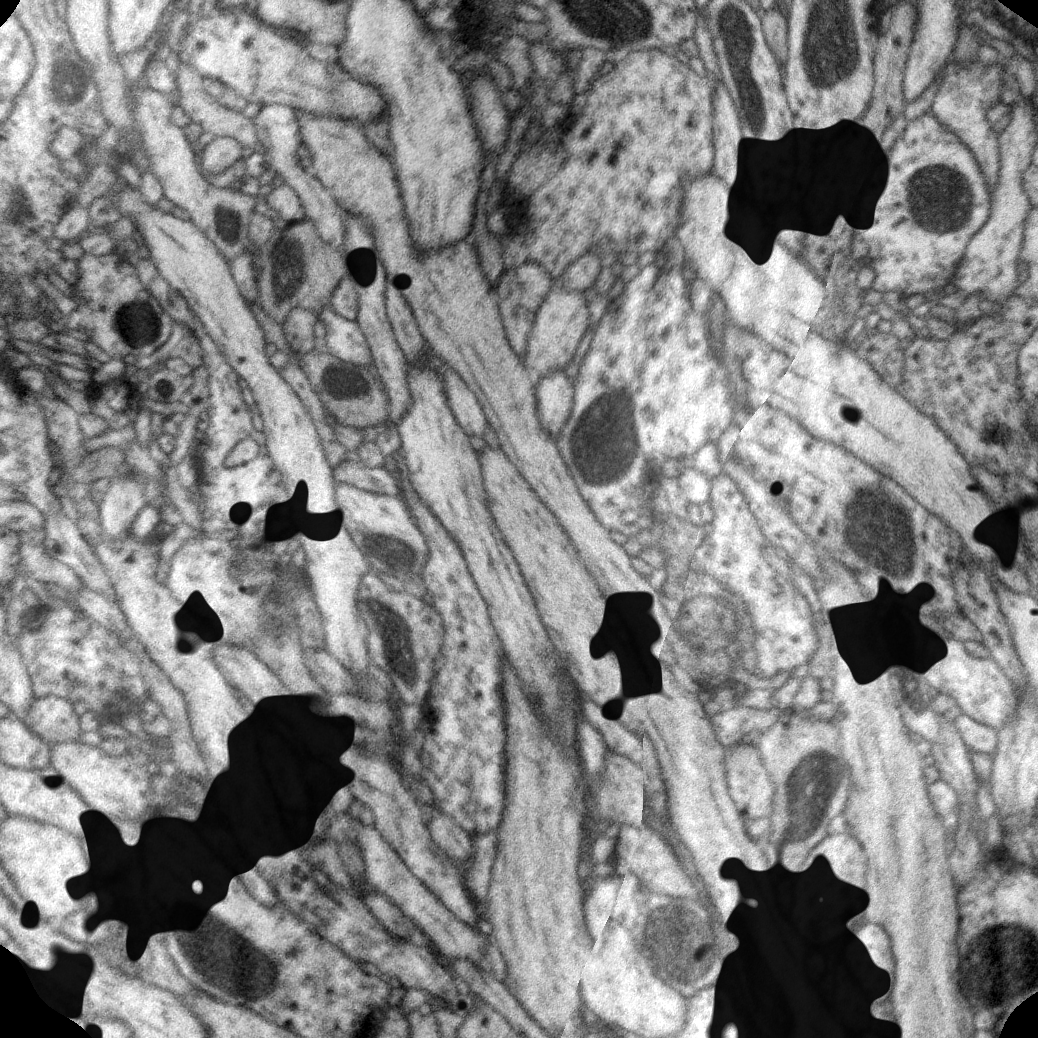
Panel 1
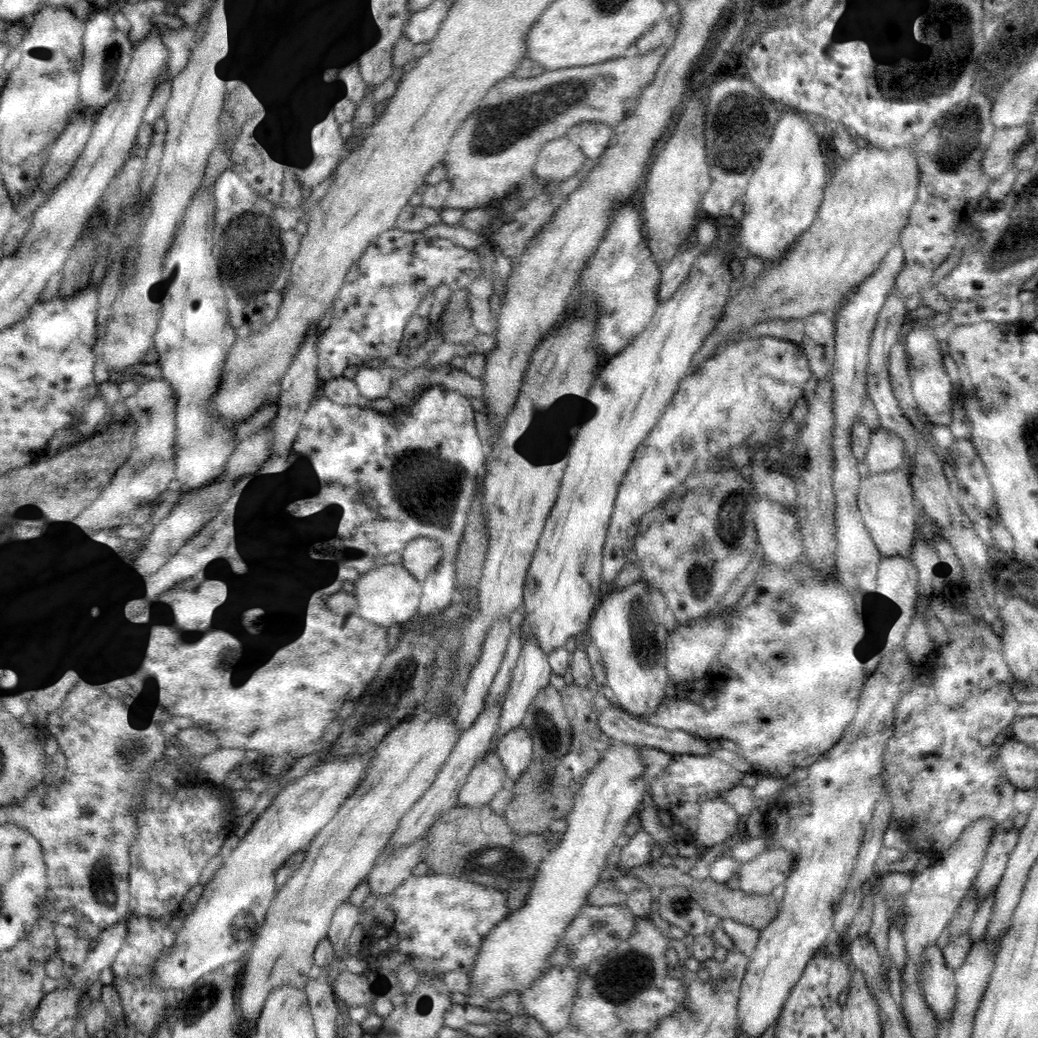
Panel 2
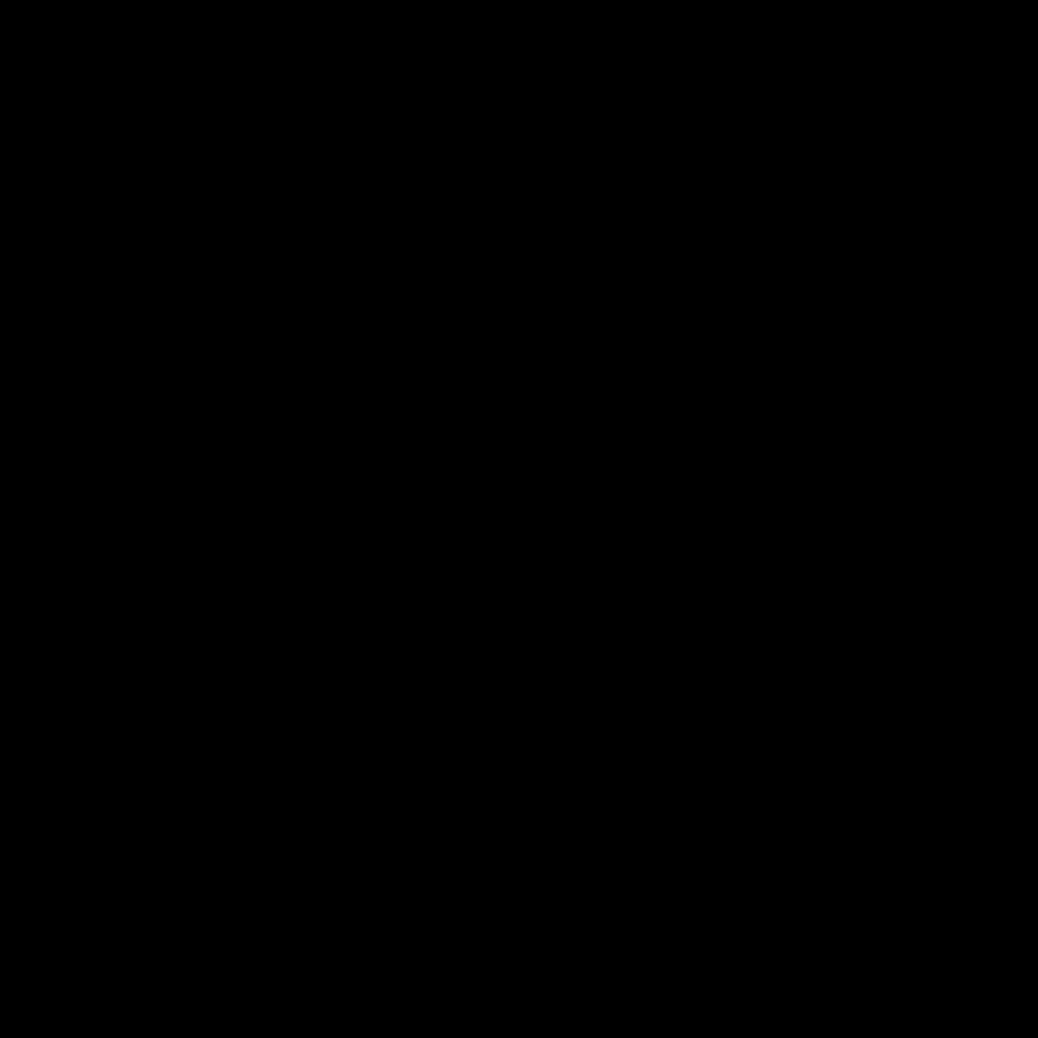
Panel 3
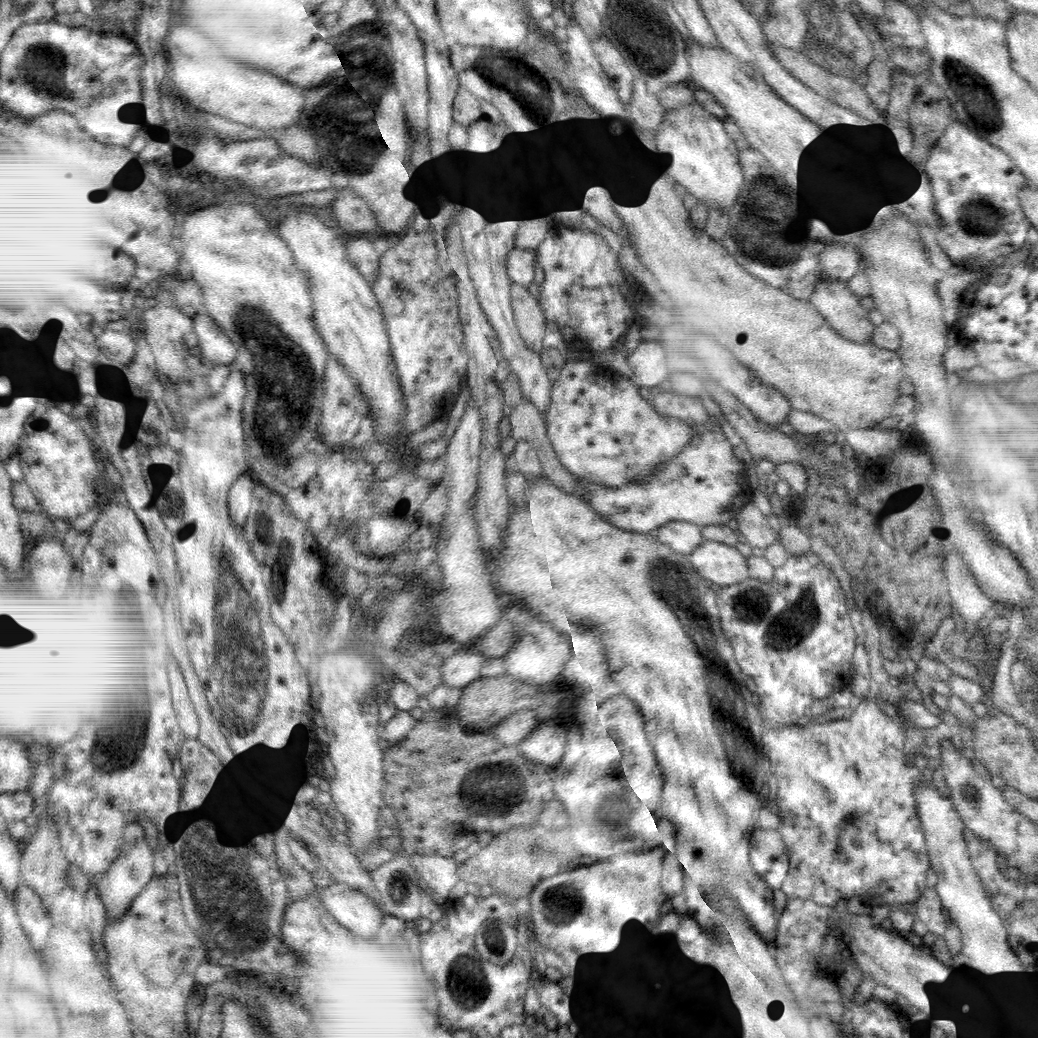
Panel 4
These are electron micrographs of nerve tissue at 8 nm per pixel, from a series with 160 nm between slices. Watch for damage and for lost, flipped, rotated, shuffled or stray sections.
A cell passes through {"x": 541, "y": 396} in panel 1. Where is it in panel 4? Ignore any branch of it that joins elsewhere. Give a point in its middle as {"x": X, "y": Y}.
{"x": 682, "y": 537}

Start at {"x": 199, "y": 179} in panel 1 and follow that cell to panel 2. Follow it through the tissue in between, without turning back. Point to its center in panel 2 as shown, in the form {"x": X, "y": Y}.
{"x": 411, "y": 1024}

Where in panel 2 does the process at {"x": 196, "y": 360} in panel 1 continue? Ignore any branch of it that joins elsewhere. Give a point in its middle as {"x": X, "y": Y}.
{"x": 597, "y": 927}

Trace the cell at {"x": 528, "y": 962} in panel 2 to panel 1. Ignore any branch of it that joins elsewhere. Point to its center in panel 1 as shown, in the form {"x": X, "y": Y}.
{"x": 190, "y": 262}

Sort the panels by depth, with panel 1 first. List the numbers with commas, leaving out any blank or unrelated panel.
1, 2, 4

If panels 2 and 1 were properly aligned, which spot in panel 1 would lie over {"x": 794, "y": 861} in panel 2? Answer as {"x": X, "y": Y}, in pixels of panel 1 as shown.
{"x": 118, "y": 502}

